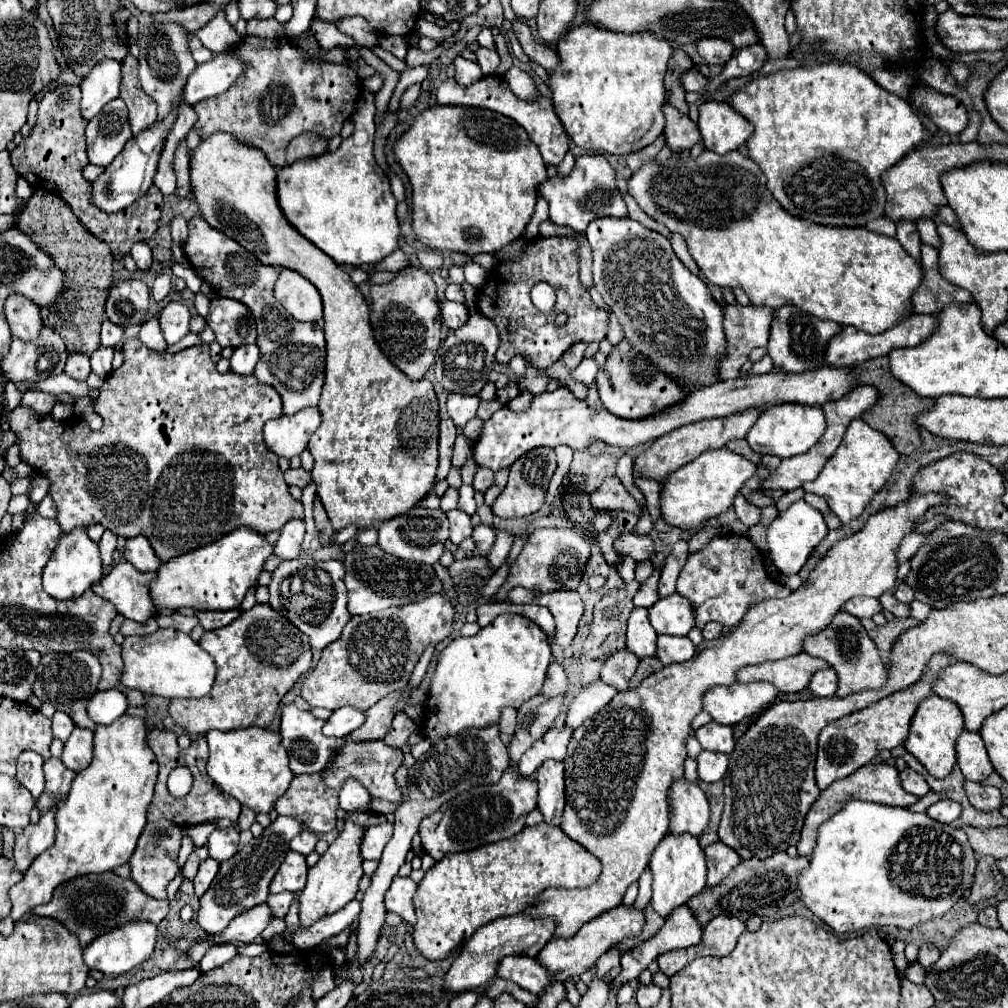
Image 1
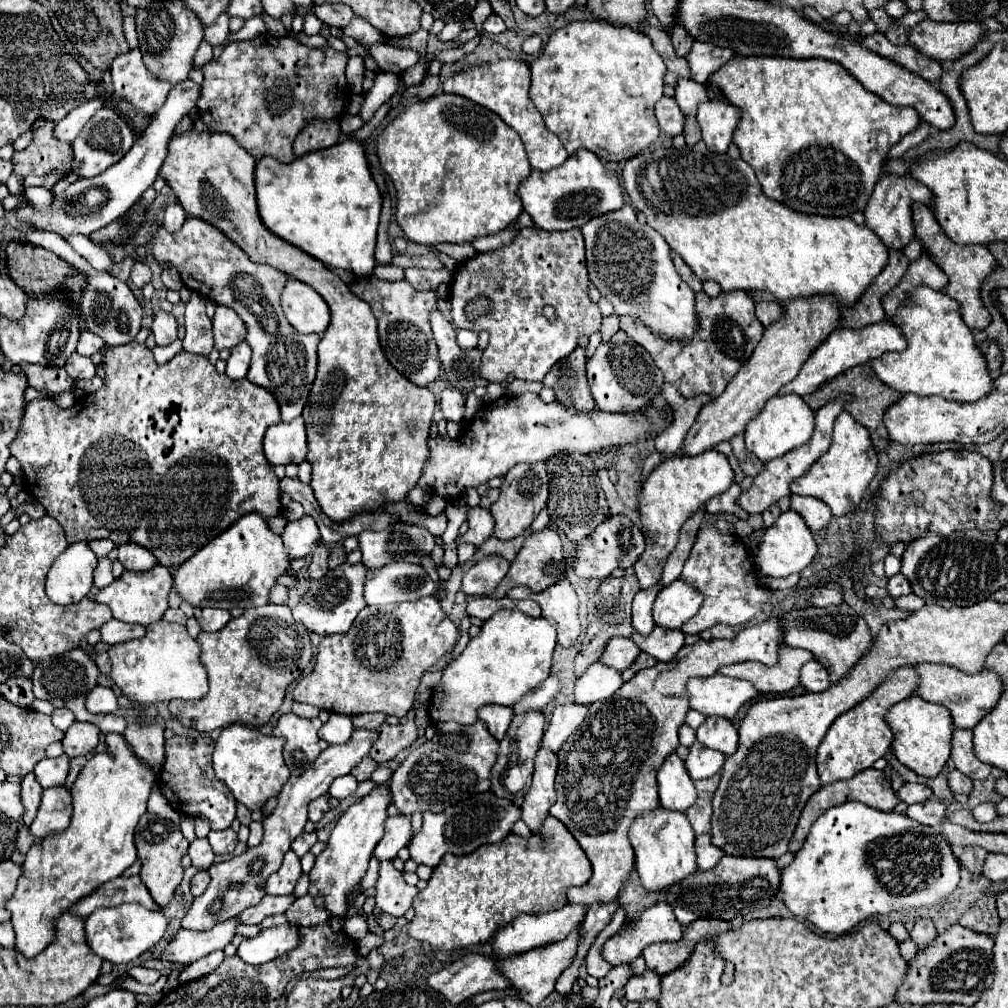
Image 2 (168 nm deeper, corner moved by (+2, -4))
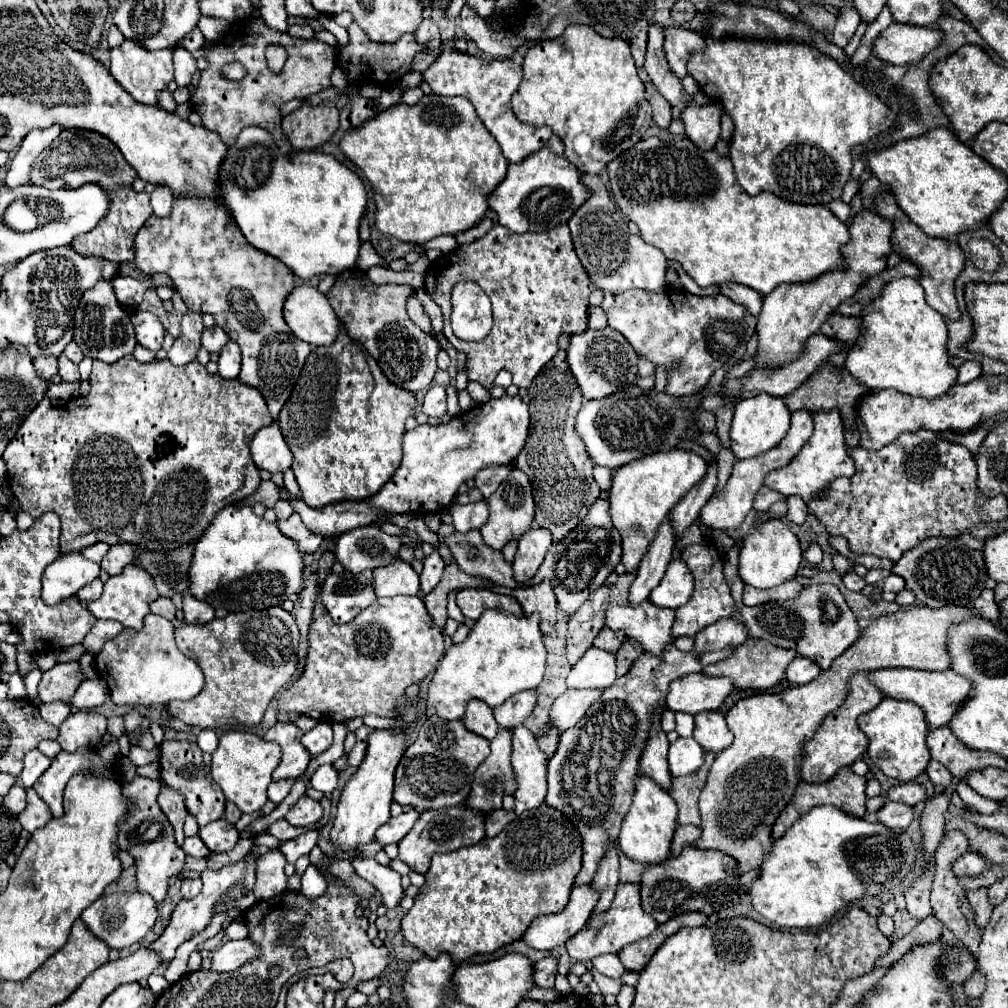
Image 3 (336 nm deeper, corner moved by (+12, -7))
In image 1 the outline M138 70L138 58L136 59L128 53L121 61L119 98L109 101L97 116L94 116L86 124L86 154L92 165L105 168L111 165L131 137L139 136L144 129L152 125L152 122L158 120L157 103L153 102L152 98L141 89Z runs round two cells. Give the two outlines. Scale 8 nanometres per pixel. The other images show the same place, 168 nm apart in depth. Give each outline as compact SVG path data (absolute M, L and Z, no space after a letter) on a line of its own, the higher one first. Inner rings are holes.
M126 55L121 61L119 98L124 101L129 114L133 136L139 136L157 118L157 103L141 89L139 83L139 62L133 55Z
M120 98L112 99L86 124L86 154L89 163L108 167L131 137L133 134L126 105Z

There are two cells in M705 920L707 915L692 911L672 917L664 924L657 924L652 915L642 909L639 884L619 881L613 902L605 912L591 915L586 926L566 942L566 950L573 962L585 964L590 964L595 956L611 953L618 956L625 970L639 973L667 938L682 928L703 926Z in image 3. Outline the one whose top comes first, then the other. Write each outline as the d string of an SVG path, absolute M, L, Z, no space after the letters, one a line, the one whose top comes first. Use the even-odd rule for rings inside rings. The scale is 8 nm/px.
M619 881L613 902L605 912L591 915L586 926L566 942L566 950L573 962L590 964L595 956L600 957L601 954L618 955L623 946L651 936L658 926L652 915L642 909L639 884Z
M697 911L685 912L685 914L672 917L664 924L659 924L651 936L623 946L618 952L618 959L625 970L639 973L667 938L682 928L703 926L705 920L707 920L707 915Z

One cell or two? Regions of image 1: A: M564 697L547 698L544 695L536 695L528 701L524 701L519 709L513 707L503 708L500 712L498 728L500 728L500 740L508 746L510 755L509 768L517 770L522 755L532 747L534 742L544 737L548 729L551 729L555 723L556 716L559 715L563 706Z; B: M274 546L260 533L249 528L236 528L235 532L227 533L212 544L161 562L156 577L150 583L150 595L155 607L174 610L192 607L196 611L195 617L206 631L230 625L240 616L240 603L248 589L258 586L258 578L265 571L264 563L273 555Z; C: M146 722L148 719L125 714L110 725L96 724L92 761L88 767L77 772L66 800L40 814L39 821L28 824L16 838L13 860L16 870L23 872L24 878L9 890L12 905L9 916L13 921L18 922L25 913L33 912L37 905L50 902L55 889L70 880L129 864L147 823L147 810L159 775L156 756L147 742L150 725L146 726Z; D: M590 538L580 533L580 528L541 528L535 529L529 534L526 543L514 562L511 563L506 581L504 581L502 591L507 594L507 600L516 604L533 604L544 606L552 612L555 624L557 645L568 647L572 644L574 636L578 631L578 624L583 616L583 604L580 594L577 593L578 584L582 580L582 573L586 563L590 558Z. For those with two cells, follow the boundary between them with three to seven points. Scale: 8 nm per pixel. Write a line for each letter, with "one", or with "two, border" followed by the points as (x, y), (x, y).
A: two, border (517, 709), (516, 724), (512, 736), (507, 743), (508, 745)
B: two, border (238, 608), (227, 610), (203, 609), (196, 612)
C: two, border (59, 804), (55, 812), (55, 839), (53, 843), (23, 872)
D: two, border (576, 591), (559, 589), (540, 592), (516, 585), (507, 592)

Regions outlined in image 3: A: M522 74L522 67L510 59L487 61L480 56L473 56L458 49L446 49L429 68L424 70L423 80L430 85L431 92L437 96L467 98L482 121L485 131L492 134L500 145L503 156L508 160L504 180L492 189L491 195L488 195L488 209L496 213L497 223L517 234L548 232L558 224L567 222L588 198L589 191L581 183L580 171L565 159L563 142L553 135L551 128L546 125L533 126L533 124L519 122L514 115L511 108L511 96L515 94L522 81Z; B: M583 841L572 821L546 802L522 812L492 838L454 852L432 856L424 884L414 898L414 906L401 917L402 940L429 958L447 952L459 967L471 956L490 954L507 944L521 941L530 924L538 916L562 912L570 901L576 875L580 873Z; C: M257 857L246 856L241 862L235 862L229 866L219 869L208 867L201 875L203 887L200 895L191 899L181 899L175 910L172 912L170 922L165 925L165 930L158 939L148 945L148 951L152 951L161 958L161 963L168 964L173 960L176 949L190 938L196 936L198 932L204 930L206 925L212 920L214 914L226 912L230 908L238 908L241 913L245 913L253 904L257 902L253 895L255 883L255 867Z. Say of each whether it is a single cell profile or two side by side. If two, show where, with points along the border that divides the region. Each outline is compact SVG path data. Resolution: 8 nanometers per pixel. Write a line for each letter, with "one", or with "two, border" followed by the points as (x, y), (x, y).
A: two, border (552, 134), (536, 150), (533, 150), (519, 161), (509, 163)
B: one
C: one

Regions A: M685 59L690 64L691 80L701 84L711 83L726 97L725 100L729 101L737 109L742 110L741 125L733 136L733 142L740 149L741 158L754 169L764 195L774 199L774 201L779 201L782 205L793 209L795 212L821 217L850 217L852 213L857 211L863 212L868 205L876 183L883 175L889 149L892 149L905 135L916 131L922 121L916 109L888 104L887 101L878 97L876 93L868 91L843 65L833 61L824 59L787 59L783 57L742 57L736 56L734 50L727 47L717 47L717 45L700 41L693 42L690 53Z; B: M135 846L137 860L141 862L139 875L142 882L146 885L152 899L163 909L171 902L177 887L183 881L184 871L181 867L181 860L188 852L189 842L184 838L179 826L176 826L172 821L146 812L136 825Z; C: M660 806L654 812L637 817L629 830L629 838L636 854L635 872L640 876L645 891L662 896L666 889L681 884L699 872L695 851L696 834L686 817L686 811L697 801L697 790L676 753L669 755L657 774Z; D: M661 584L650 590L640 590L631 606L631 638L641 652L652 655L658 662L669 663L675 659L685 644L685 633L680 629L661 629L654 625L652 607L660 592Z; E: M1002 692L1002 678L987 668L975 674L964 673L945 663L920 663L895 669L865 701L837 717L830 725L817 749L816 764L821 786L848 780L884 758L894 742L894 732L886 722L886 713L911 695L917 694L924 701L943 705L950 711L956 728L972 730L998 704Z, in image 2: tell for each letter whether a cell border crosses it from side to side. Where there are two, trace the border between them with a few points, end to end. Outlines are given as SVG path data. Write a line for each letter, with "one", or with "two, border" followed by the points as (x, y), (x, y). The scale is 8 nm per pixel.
A: two, border (737, 56), (722, 64), (707, 79), (708, 81)
B: one
C: two, border (660, 806), (668, 811), (679, 811), (684, 814)
D: two, border (654, 625), (647, 636), (640, 635), (635, 631), (633, 632)
E: two, border (915, 666), (914, 668), (918, 675), (916, 693)

